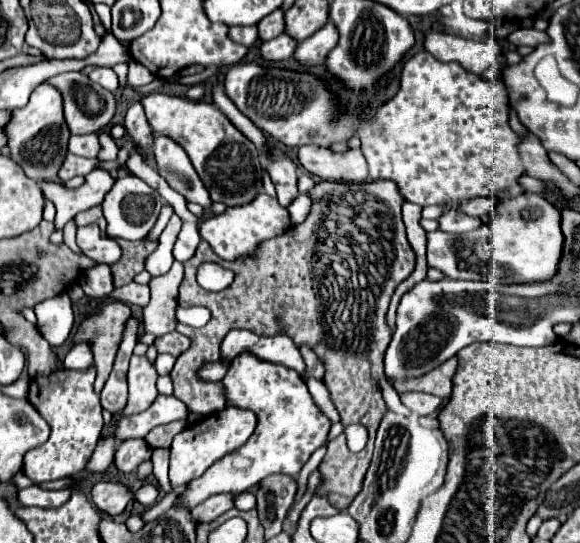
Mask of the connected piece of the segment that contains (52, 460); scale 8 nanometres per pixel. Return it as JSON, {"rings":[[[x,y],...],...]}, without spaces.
{"rings":[[[93,364],[87,370],[59,368],[53,374],[31,378],[27,398],[51,426],[49,440],[25,454],[23,474],[33,482],[59,480],[63,476],[83,472],[87,466],[103,428],[103,408],[99,404],[99,396],[93,392],[95,374],[97,370]]]}

